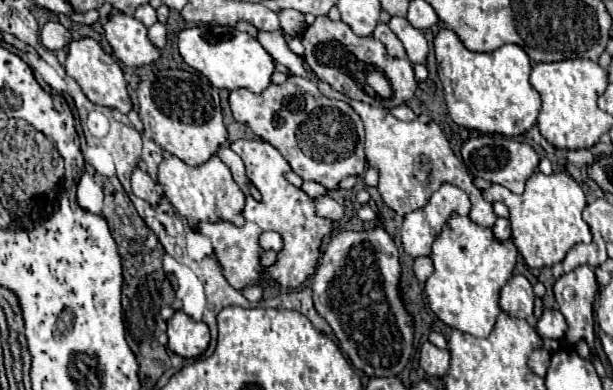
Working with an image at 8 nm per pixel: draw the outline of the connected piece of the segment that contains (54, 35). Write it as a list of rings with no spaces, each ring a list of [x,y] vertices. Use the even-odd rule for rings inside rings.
[[[46,23],[40,31],[40,43],[50,51],[60,51],[72,41],[72,35],[60,23]]]

